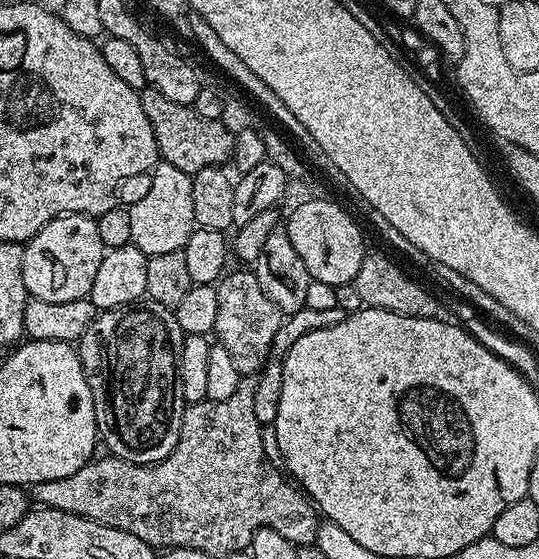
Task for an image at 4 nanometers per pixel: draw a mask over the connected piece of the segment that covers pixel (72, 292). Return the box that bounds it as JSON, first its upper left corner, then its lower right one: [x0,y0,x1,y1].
[22,214,105,302]

